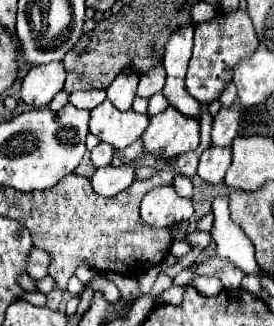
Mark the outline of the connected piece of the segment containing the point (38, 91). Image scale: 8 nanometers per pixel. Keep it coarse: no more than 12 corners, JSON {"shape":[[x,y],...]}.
{"shape":[[63,63],[31,67],[21,101],[35,109],[51,103],[65,83]]}

